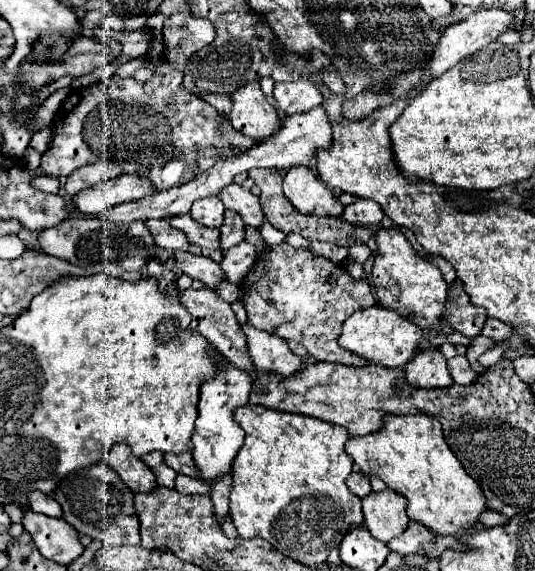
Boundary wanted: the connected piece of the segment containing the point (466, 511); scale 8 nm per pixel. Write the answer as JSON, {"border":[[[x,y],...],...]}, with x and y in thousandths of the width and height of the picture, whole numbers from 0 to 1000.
{"border":[[[720,727],[712,751],[690,762],[656,765],[645,779],[649,797],[660,800],[664,814],[686,828],[705,832],[723,846],[727,856],[738,856],[753,870],[761,870],[764,888],[761,902],[768,912],[783,912],[817,937],[850,937],[892,916],[892,905],[907,895],[907,870],[895,849],[869,828],[858,804],[843,793],[839,779],[828,769],[824,741],[802,727]]]}

